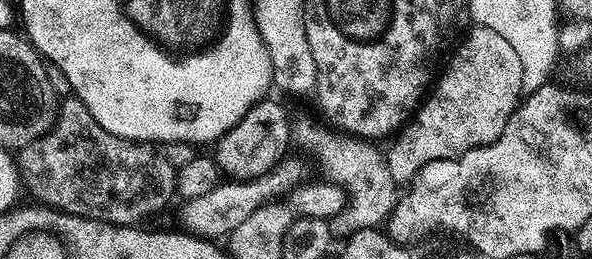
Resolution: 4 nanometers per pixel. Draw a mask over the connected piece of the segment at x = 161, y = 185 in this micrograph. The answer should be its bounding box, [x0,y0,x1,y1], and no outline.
[17,97,193,227]

